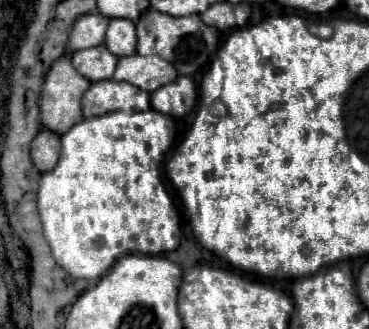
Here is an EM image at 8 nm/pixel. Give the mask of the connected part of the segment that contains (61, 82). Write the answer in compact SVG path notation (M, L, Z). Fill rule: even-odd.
M63 55L59 61L55 61L55 65L49 69L49 73L45 77L43 91L41 91L41 123L43 123L43 127L49 131L55 131L57 135L63 135L63 133L67 133L67 129L71 129L73 125L83 121L81 97L89 89L89 85L91 85L91 81L87 81L83 75L79 75L73 69L69 55Z

